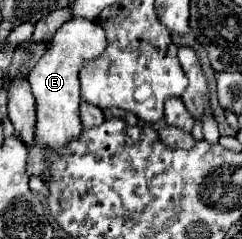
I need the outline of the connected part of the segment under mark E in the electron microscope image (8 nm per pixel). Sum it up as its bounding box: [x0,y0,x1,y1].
[28,17,106,149]

